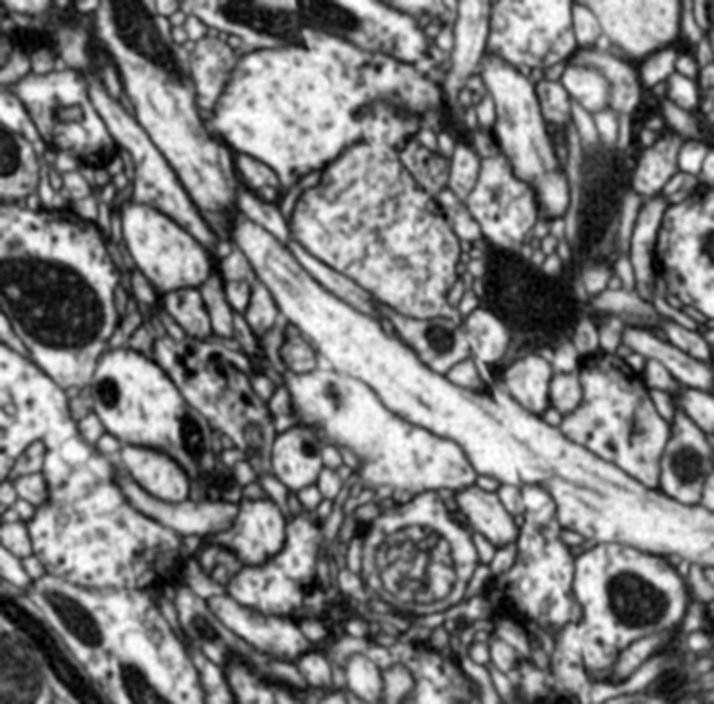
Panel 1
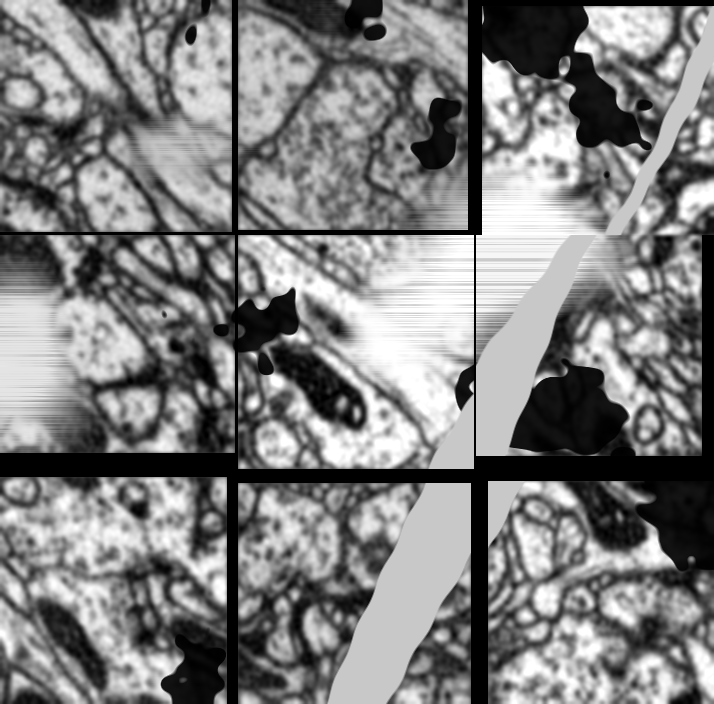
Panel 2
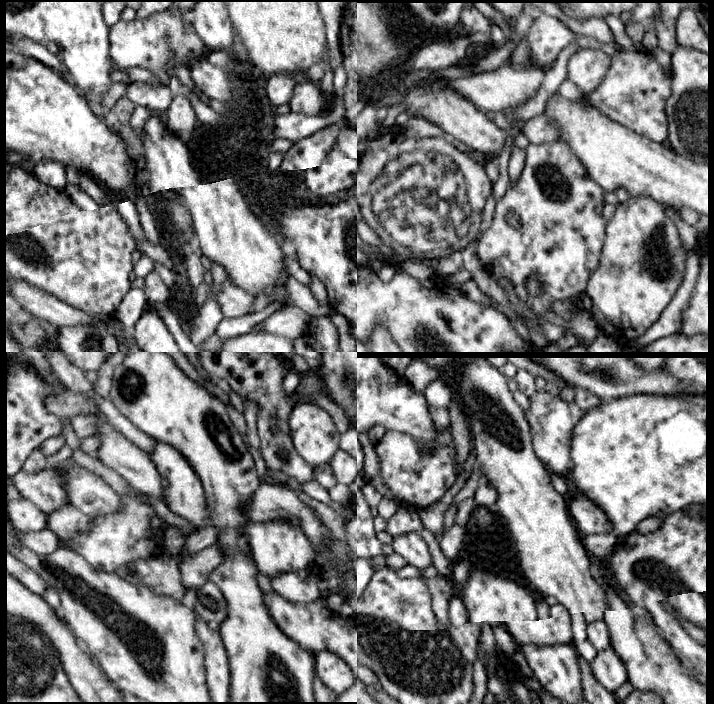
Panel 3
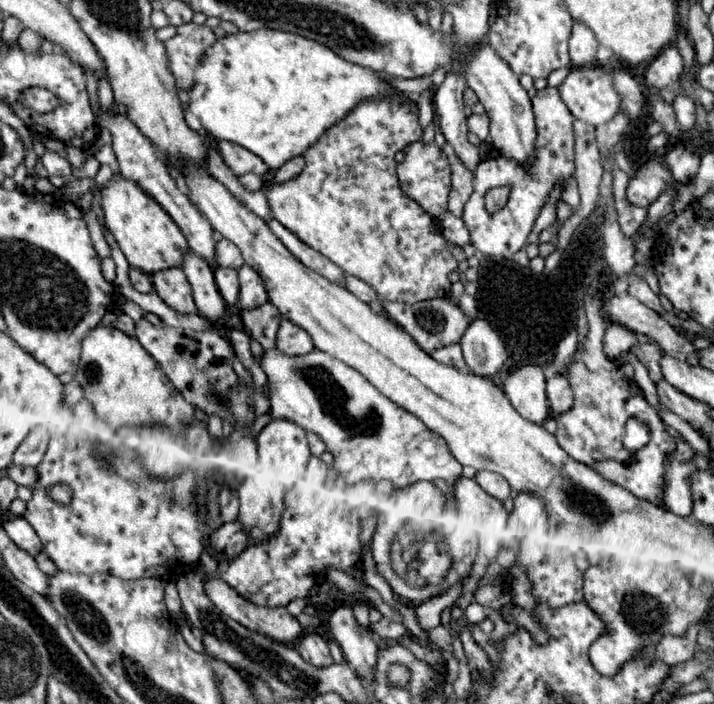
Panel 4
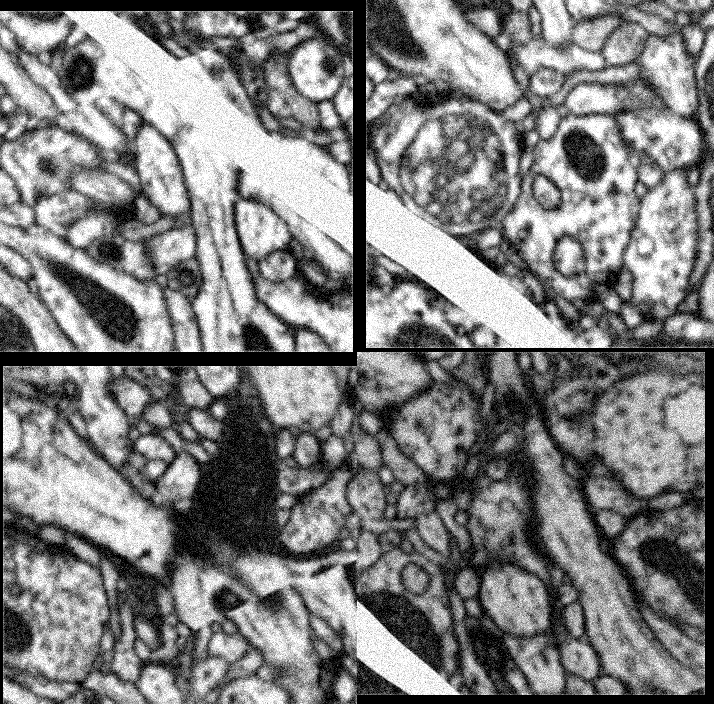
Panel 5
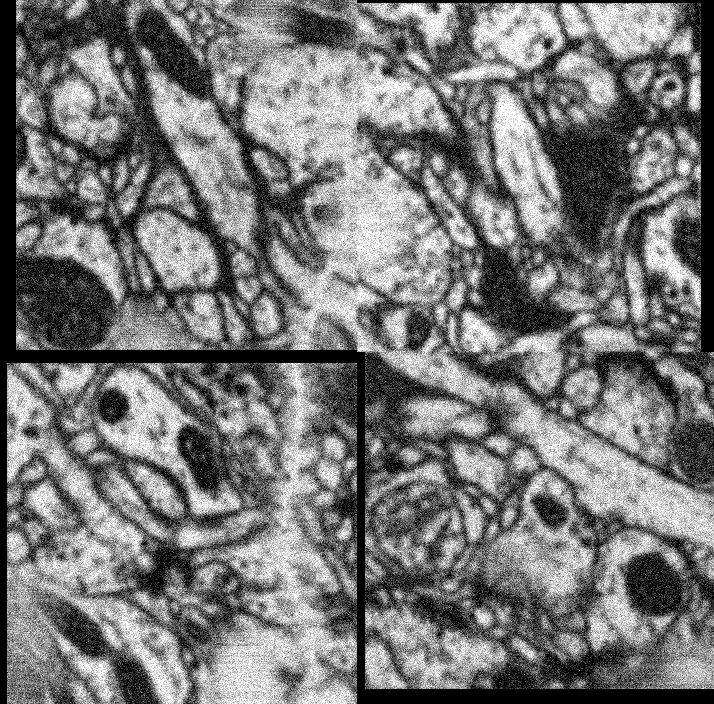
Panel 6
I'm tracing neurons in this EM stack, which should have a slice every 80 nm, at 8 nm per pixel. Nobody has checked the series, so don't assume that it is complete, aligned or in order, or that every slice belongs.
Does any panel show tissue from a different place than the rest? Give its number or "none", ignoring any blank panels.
none

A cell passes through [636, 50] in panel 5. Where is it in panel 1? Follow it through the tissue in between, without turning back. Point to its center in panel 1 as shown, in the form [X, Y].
[565, 392]

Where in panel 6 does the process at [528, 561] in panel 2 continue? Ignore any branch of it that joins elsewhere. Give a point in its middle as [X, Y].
[473, 464]

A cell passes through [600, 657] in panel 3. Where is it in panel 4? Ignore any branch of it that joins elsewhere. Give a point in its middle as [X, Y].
[252, 294]

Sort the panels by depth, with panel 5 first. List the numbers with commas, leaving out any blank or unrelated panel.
5, 3, 6, 1, 4, 2

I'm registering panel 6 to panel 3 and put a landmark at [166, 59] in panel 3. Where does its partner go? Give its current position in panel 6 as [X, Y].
[520, 47]

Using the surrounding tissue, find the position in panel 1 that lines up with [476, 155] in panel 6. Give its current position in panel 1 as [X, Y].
[484, 151]

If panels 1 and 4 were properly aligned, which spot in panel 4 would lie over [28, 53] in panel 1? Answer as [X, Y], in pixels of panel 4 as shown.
[15, 39]

